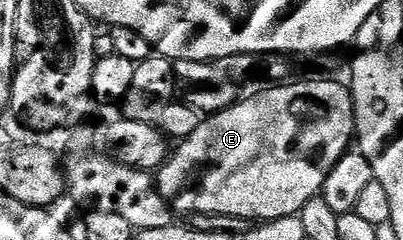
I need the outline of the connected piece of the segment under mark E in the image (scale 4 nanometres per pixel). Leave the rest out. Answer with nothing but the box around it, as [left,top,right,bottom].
[154,81,356,223]

